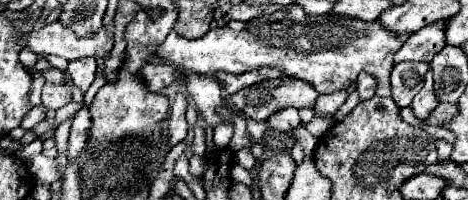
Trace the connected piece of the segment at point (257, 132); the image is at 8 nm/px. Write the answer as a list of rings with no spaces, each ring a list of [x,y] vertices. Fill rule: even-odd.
[[[247,119],[247,131],[255,143],[259,143],[267,135],[267,129],[269,129],[267,123],[257,123],[253,119]]]

